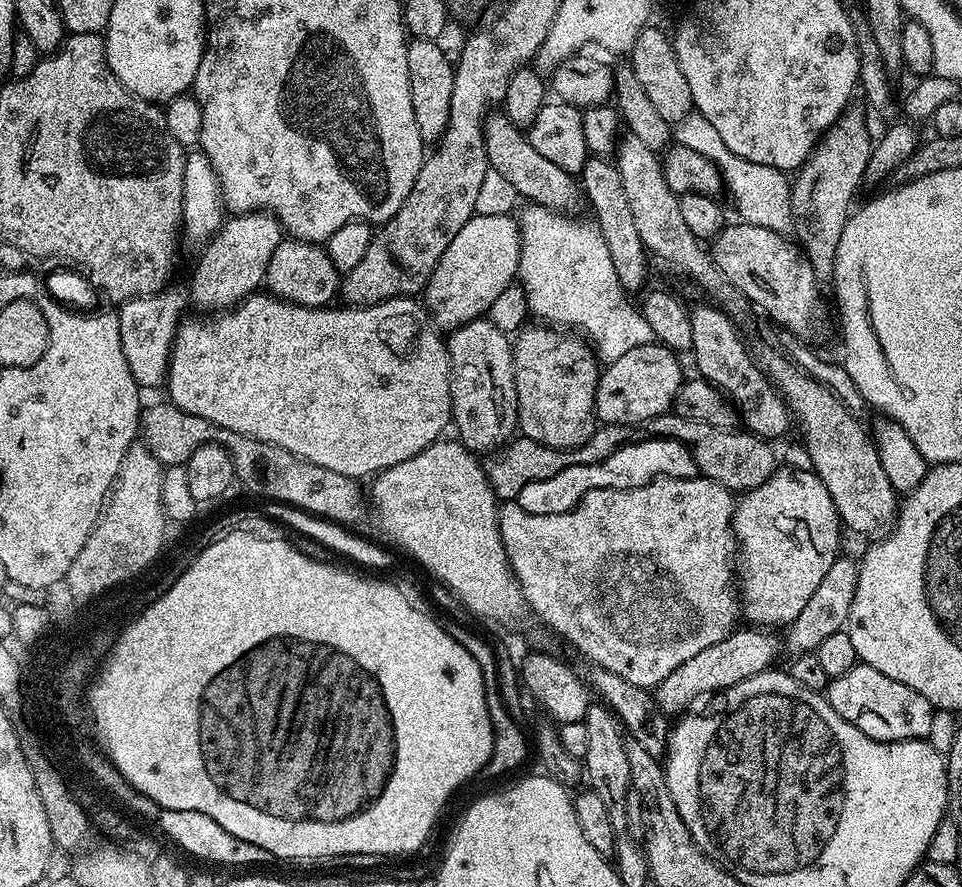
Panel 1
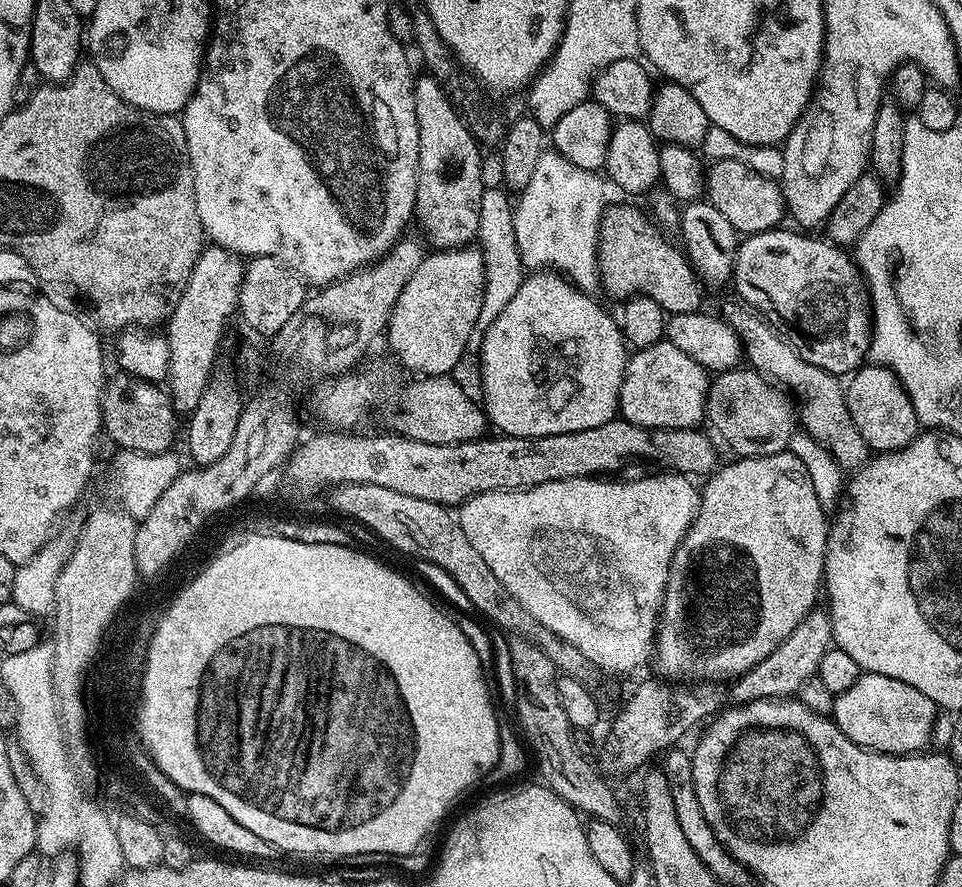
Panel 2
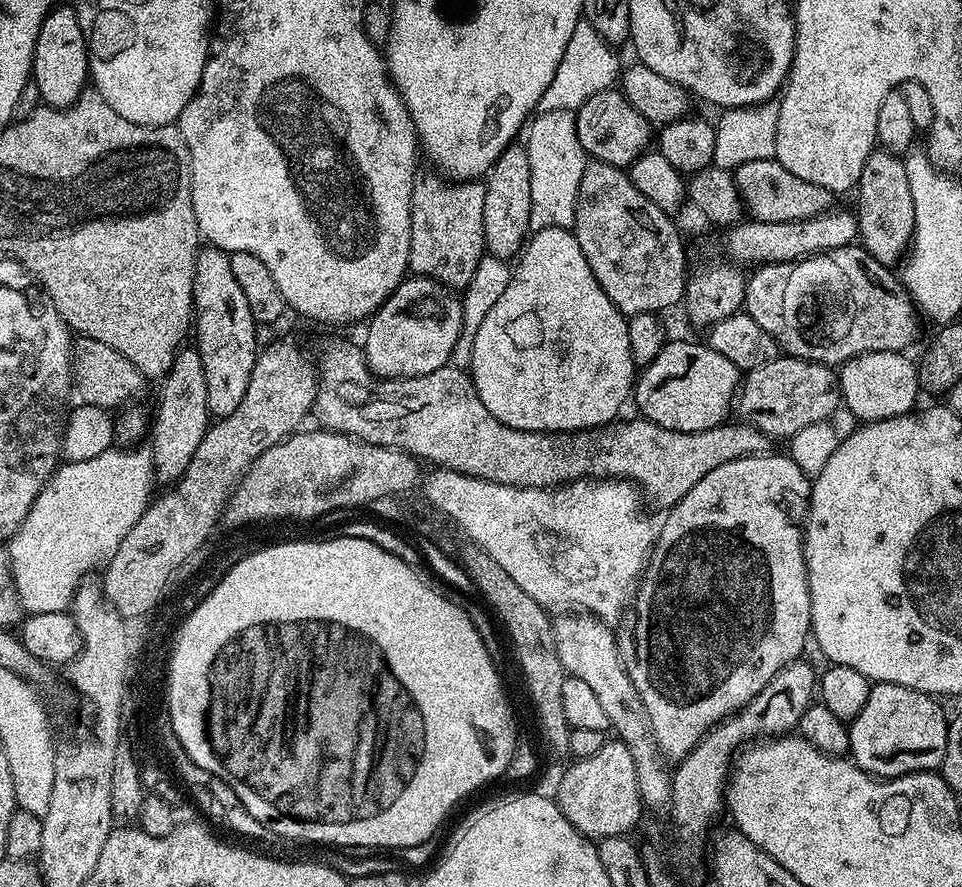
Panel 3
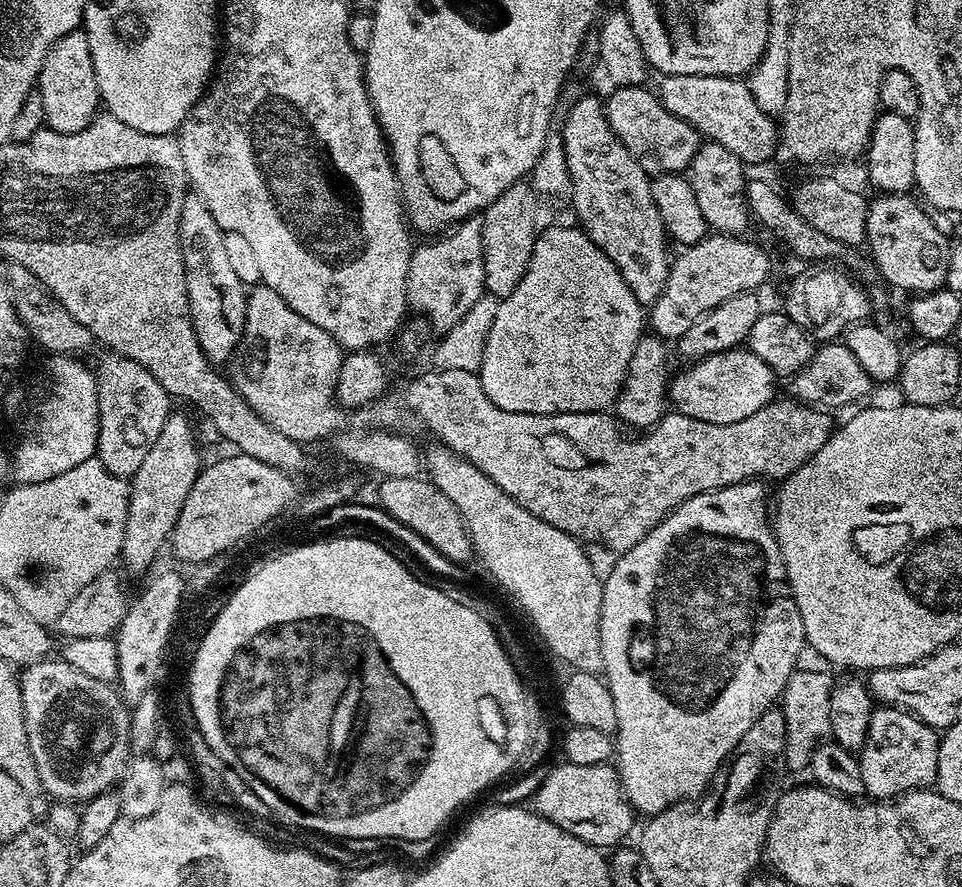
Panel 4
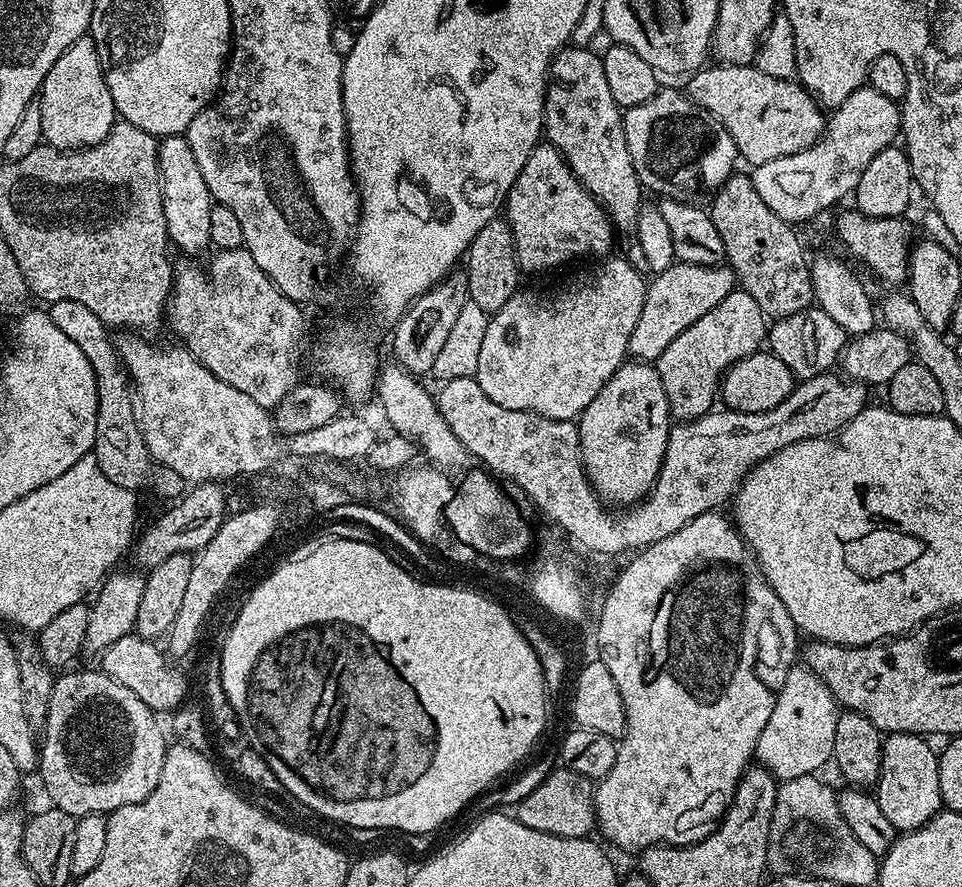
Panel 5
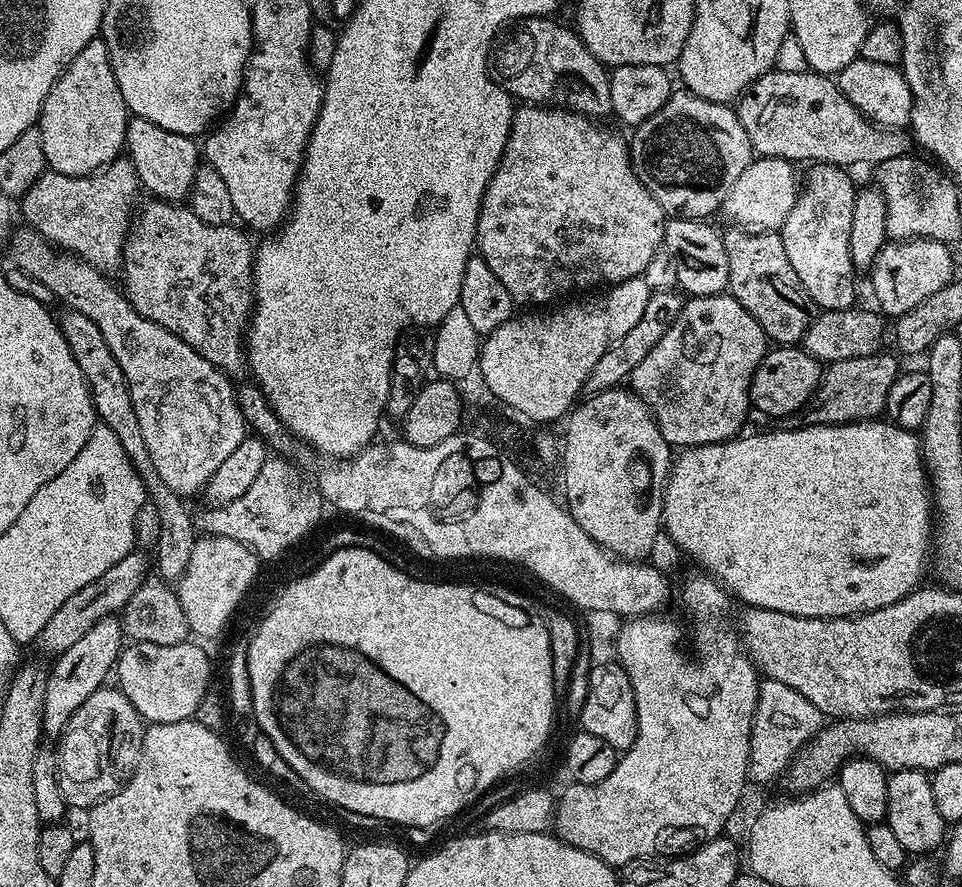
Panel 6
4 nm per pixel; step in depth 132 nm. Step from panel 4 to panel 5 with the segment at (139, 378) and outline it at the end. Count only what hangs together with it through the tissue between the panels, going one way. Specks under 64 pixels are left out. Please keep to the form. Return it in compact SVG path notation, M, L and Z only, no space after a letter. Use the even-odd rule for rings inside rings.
M70 299L49 304L48 313L54 326L57 326L66 338L77 343L95 372L99 404L92 455L98 462L102 474L116 486L134 493L150 490L168 499L168 502L180 499L186 491L186 481L169 467L156 464L150 456L145 439L142 438L141 428L138 426L132 384L123 361L117 354L115 341L107 325L82 302Z

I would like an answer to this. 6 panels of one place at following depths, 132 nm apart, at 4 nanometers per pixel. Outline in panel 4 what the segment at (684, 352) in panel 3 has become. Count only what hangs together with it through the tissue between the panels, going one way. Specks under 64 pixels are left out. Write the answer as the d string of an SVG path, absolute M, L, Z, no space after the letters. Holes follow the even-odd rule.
M747 347L732 348L729 352L715 352L704 356L701 360L689 363L685 372L680 372L671 377L668 385L667 399L675 411L686 414L690 418L698 418L698 422L742 422L742 418L750 418L750 414L758 414L768 404L772 403L776 392L777 373L772 371L758 354L748 351Z

